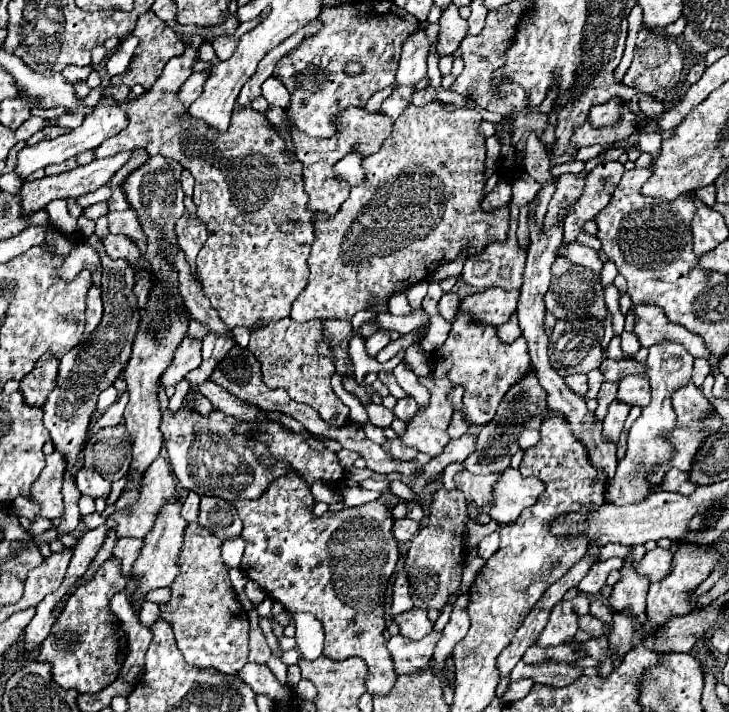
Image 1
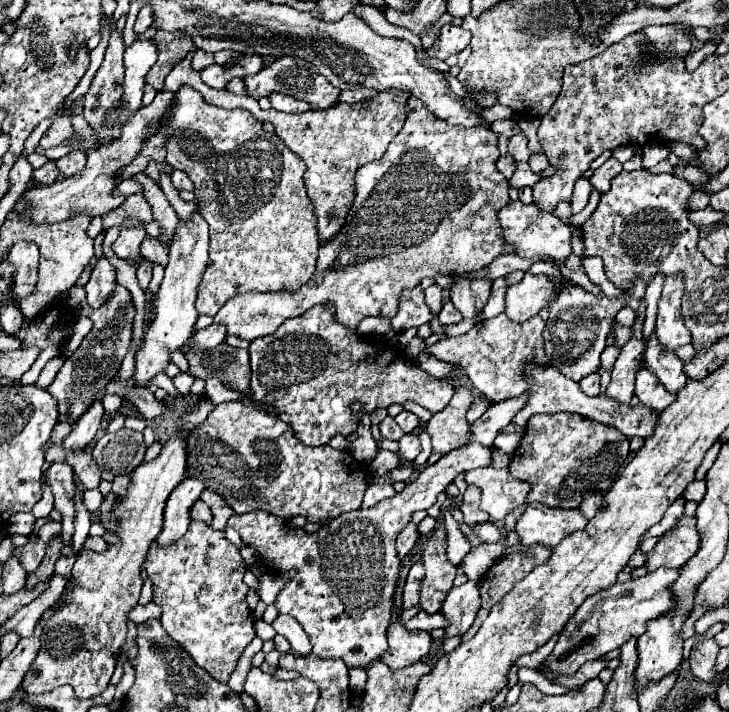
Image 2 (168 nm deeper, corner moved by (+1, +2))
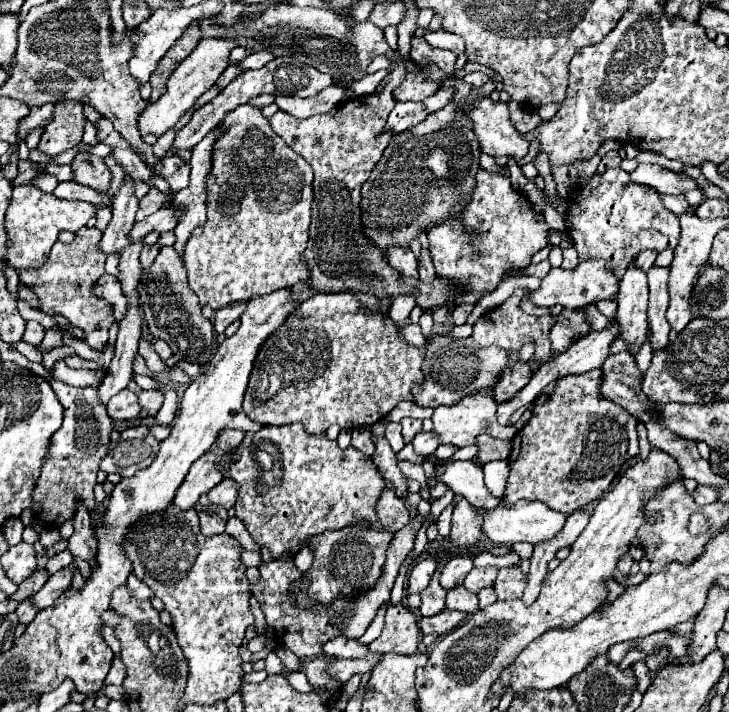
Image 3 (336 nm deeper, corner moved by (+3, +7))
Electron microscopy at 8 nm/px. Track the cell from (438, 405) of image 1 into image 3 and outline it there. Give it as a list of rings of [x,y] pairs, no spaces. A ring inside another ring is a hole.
[[[465,395],[459,403],[455,405],[443,405],[437,407],[433,413],[433,431],[437,433],[441,443],[449,443],[455,447],[465,447],[465,445],[473,445],[475,437],[482,433],[489,433],[494,438],[512,439],[517,433],[515,426],[503,426],[495,421],[495,411],[497,411],[497,403],[493,397],[489,395]]]

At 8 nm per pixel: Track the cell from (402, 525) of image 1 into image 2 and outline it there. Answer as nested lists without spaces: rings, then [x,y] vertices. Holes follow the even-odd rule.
[[[409,522],[407,528],[405,528],[403,532],[399,532],[395,544],[397,544],[397,554],[399,554],[401,560],[403,560],[403,558],[411,552],[411,548],[415,546],[417,534],[419,534],[419,532],[417,532],[417,524],[415,524],[415,522]]]

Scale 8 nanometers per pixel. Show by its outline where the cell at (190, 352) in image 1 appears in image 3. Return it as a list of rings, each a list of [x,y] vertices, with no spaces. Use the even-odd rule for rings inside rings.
[[[237,303],[237,305],[227,305],[227,307],[219,309],[215,313],[215,333],[217,335],[223,333],[229,323],[233,323],[235,319],[239,319],[241,313],[243,313],[243,307],[245,307],[245,303]]]

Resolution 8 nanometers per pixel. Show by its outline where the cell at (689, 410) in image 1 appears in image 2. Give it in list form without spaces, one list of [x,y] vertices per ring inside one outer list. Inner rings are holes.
[[[655,332],[647,340],[645,366],[665,384],[669,392],[679,392],[687,382],[683,374],[683,362],[675,356],[675,352],[665,352],[665,348],[657,344]]]

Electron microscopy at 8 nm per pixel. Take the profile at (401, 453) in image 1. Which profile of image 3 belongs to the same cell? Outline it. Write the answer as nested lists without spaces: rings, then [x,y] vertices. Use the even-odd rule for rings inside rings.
[[[421,431],[421,433],[417,433],[417,435],[413,437],[411,445],[413,445],[413,449],[415,449],[417,455],[427,457],[427,455],[433,455],[433,451],[435,451],[437,445],[439,445],[439,439],[435,439],[435,433],[433,433],[433,431],[431,431],[431,433]]]

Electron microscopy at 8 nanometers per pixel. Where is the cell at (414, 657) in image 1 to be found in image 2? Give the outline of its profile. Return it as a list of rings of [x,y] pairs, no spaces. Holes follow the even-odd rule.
[[[399,620],[389,624],[387,640],[389,640],[389,648],[387,648],[385,656],[381,656],[381,660],[391,670],[399,670],[399,668],[405,668],[409,664],[423,660],[431,646],[429,632],[407,630],[405,624]]]

